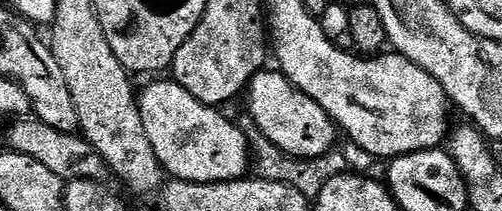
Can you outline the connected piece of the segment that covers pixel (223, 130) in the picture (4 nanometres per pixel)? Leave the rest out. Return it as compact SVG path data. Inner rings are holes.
M152 80L148 87L138 94L138 101L140 104L140 115L142 116L142 128L146 128L146 140L150 140L150 148L154 148L154 156L158 156L158 160L164 166L165 175L171 176L178 182L197 182L198 184L210 184L211 182L239 182L249 173L250 170L250 147L249 140L240 131L237 123L231 118L228 119L226 115L215 106L207 106L202 104L202 100L198 100L194 96L190 96L190 92L186 92L186 88L182 88L174 80L167 80L168 82L156 82L160 80Z

